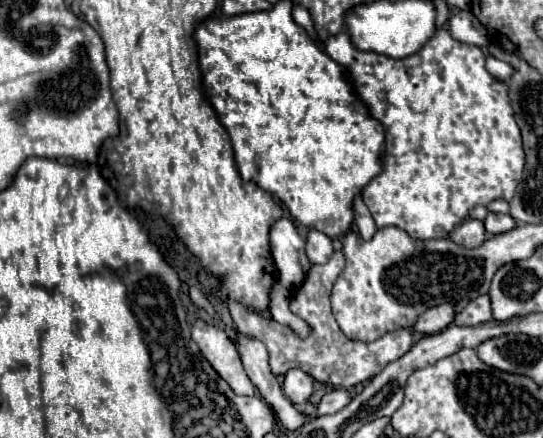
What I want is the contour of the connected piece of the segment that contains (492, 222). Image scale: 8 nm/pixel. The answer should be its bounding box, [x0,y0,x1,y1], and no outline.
[483,213,517,235]

